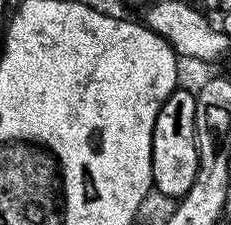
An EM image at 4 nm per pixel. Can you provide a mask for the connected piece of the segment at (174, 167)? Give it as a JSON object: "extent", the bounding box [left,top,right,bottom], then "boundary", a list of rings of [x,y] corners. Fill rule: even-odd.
{"extent":[151,86,199,197],"boundary":[[[183,86],[176,87],[175,91],[169,94],[157,114],[151,143],[151,182],[153,188],[161,194],[181,197],[189,190],[189,186],[193,186],[193,178],[197,178],[199,159],[195,141],[196,114],[195,92],[186,92]]]}

